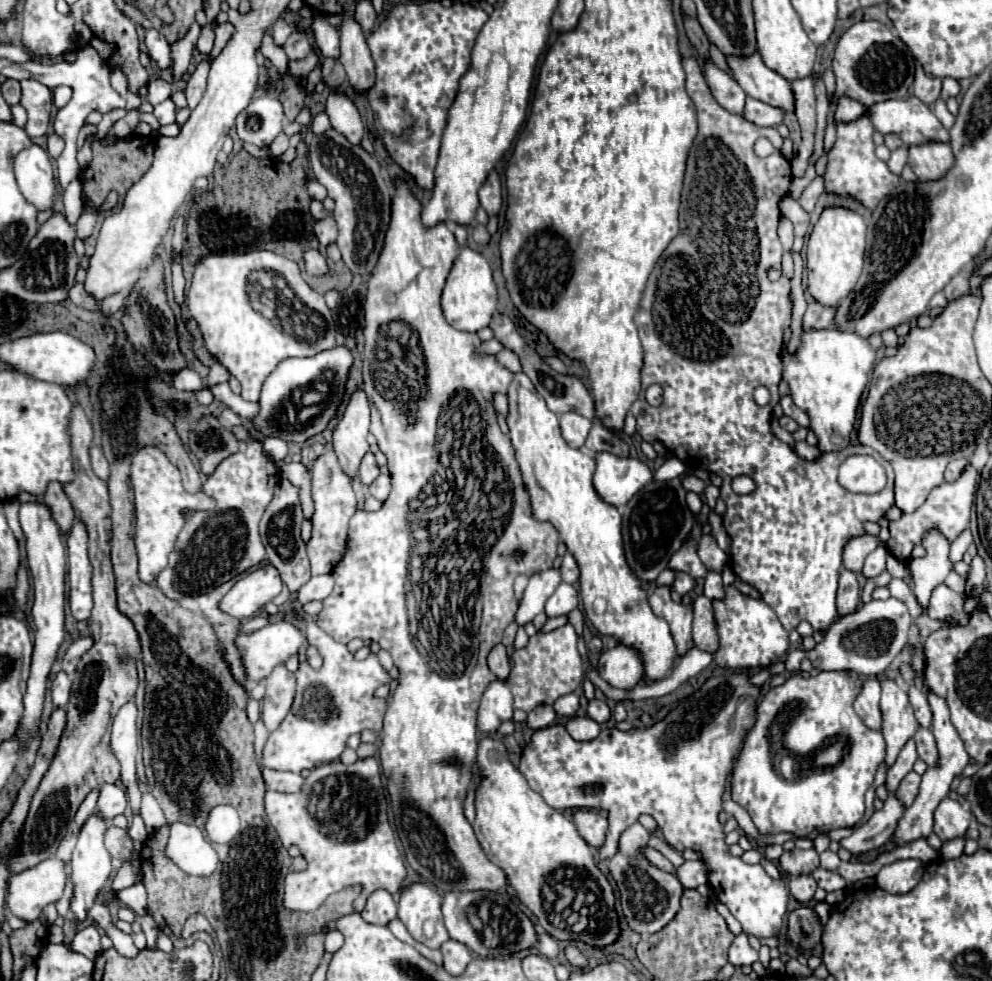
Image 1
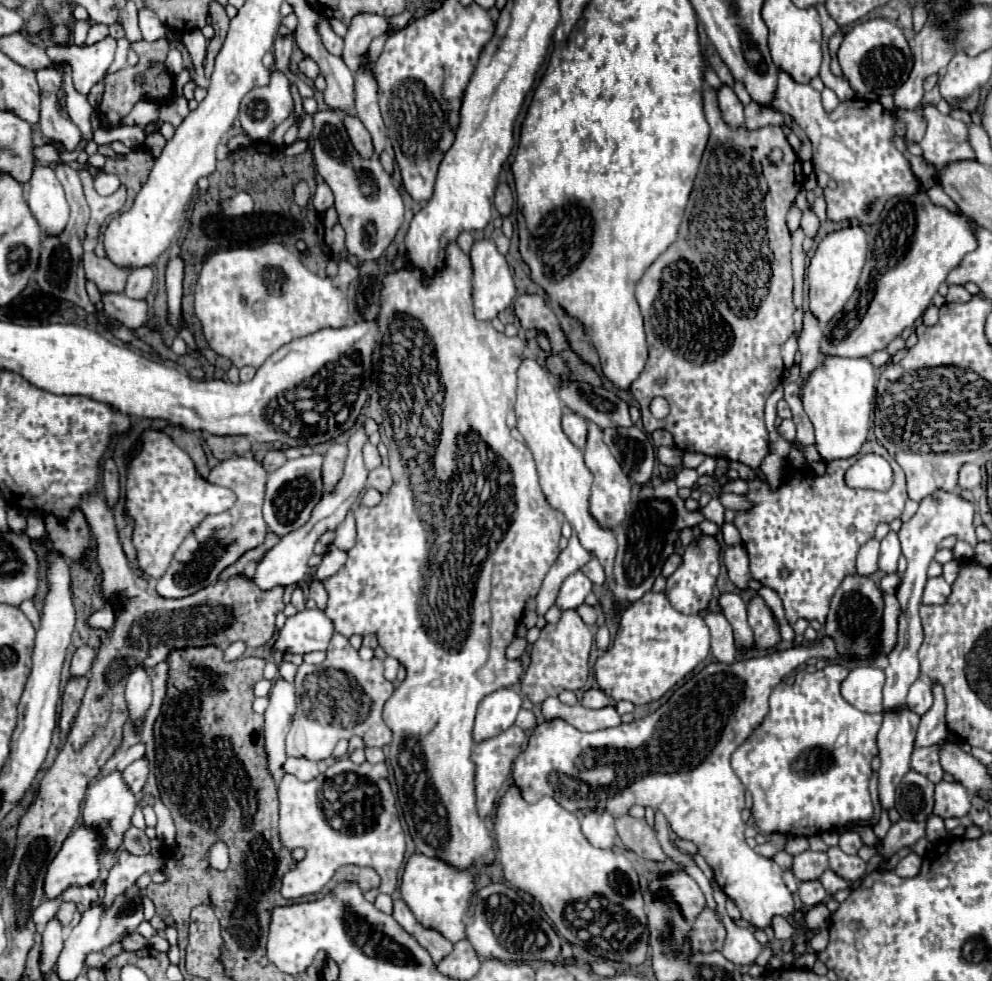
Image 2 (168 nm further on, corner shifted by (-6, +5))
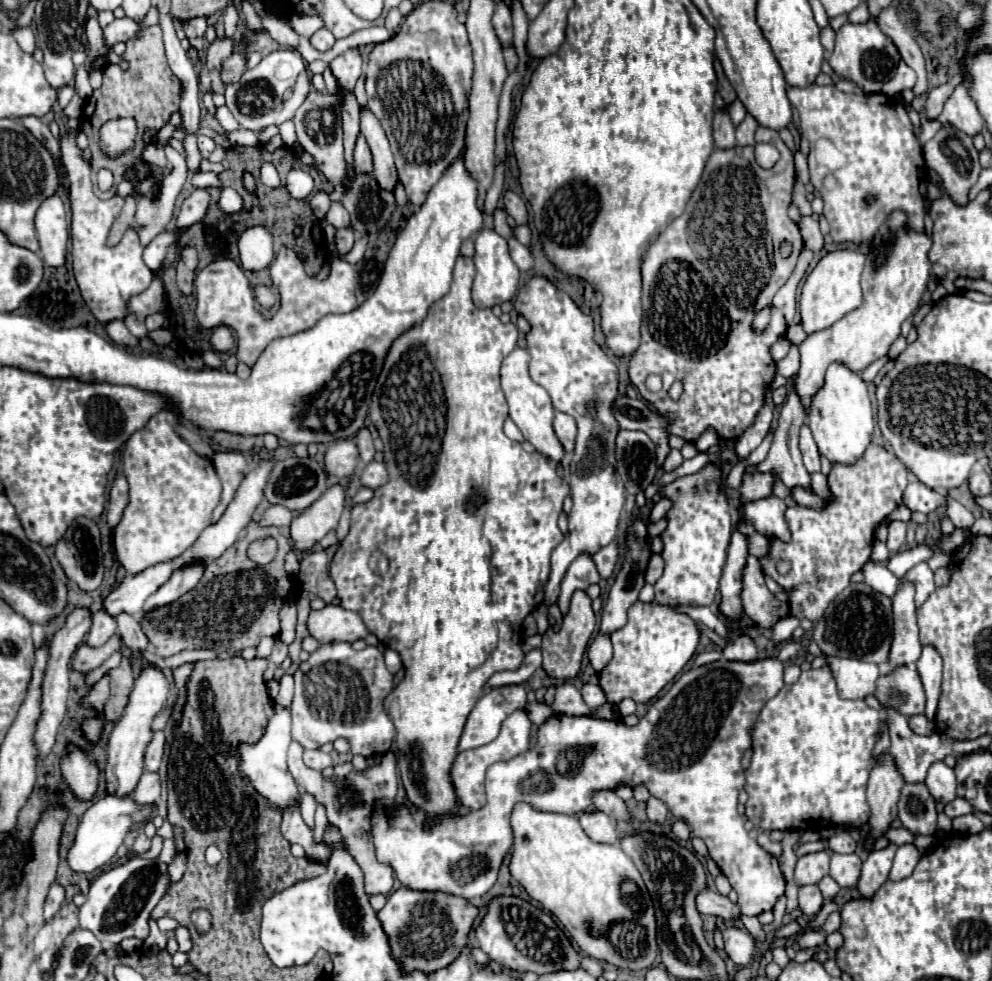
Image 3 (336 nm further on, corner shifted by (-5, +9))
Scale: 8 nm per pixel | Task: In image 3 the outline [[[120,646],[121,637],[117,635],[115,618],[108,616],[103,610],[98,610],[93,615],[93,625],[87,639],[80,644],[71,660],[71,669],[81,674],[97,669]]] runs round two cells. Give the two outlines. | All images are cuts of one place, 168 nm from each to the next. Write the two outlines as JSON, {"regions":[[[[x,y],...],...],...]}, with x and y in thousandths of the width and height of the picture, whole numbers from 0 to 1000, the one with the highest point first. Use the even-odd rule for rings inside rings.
{"regions":[[[[99,622],[94,627],[94,637],[85,655],[90,657],[90,661],[101,661],[116,646],[118,646],[116,630],[109,628],[104,622]]],[[[116,646],[108,656],[103,657],[101,661],[90,661],[86,655],[81,656],[80,662],[72,673],[72,682],[79,684],[82,687],[89,686],[94,682],[98,682],[119,663],[122,659],[122,649]]]]}

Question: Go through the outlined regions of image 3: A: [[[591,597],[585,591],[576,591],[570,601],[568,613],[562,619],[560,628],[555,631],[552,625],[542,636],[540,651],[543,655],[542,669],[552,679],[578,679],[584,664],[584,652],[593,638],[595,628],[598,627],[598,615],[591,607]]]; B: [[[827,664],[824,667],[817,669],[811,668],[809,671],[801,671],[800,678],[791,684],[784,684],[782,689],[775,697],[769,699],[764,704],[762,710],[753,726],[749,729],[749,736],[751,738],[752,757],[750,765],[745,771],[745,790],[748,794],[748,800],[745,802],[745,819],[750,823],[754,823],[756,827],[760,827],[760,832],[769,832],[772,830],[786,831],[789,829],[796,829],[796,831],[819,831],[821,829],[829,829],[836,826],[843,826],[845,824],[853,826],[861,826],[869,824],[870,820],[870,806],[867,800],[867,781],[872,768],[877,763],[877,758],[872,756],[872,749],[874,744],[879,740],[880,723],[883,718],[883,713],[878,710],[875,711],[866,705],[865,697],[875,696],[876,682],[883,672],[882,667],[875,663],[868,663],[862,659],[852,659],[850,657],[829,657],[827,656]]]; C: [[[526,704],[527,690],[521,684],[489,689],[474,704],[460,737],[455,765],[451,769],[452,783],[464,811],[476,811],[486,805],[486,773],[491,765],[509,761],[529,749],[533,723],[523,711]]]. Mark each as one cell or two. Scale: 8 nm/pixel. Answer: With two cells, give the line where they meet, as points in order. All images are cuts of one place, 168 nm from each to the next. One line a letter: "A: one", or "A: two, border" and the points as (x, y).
A: one
B: two, border (828, 664), (834, 677), (837, 693), (846, 699), (863, 700)
C: two, border (522, 710), (518, 709), (512, 712), (503, 721), (498, 734), (490, 742), (459, 752)

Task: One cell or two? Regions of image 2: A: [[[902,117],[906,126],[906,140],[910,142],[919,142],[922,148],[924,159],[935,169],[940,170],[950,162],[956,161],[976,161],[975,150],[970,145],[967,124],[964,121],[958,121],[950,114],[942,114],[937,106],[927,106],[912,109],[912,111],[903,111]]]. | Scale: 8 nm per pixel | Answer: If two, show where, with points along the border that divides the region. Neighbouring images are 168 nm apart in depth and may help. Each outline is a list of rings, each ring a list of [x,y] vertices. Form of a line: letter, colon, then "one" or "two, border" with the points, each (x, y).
A: two, border (921, 109), (921, 114), (925, 120), (925, 132), (920, 142)

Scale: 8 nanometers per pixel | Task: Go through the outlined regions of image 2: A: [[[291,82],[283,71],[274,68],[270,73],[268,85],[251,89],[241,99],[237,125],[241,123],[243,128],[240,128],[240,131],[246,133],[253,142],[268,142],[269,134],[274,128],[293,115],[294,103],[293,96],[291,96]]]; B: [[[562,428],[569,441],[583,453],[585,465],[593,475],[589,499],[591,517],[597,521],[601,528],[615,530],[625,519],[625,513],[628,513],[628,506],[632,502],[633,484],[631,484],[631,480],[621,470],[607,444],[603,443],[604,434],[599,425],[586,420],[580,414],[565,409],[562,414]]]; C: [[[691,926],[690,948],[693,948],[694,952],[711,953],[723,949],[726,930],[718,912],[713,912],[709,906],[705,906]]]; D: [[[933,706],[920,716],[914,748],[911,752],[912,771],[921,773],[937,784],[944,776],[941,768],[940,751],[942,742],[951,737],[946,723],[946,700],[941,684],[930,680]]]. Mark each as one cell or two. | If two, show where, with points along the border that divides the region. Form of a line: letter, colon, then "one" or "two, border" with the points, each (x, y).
A: one
B: two, border (587, 420), (586, 441), (582, 451)
C: one
D: two, border (941, 742), (927, 746), (914, 746)

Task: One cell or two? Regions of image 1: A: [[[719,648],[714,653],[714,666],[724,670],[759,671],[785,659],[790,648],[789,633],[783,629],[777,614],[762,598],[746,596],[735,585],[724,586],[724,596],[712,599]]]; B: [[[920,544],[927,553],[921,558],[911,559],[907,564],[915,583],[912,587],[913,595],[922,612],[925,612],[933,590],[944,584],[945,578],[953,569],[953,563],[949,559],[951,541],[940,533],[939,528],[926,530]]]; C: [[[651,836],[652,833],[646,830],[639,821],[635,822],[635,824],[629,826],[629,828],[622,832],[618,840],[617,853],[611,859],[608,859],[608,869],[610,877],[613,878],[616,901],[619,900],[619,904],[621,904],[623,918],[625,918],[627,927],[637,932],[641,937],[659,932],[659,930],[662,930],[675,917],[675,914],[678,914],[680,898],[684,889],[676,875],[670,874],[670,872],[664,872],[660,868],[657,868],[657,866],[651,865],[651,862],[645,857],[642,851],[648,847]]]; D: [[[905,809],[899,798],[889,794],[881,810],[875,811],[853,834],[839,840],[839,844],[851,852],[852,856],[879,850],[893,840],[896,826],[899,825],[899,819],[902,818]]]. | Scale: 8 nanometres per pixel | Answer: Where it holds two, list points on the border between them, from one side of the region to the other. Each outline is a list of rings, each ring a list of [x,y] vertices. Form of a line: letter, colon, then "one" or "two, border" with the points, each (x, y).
A: one
B: one
C: one
D: one

